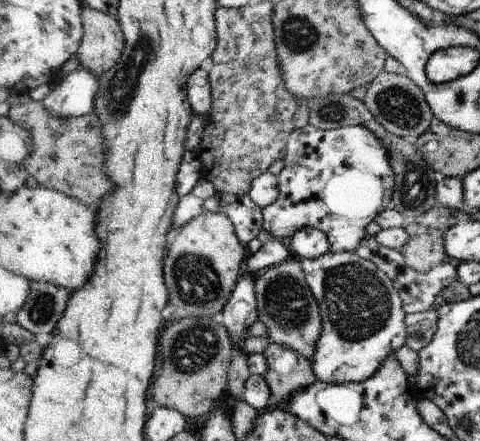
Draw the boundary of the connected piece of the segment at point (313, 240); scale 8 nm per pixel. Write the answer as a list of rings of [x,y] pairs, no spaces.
[[[310,226],[296,231],[296,235],[287,241],[291,254],[298,259],[318,259],[330,250],[326,233]]]

